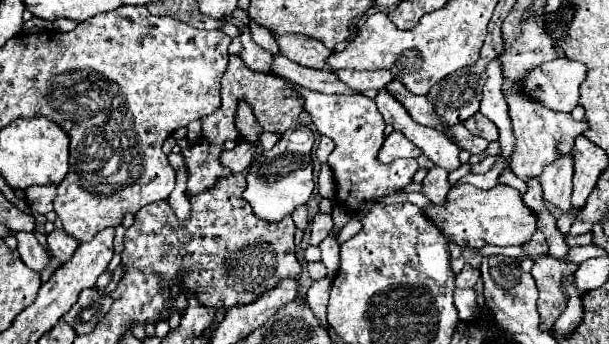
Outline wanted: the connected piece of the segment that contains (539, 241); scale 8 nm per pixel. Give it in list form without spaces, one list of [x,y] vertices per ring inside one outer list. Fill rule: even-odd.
[[[537,231],[529,243],[525,245],[517,245],[517,247],[493,247],[493,245],[483,245],[481,249],[473,249],[467,247],[473,253],[479,255],[493,255],[493,253],[501,253],[501,255],[509,255],[513,259],[523,259],[523,257],[533,257],[533,255],[545,255],[547,253],[547,243],[545,243],[545,235],[541,231]]]

